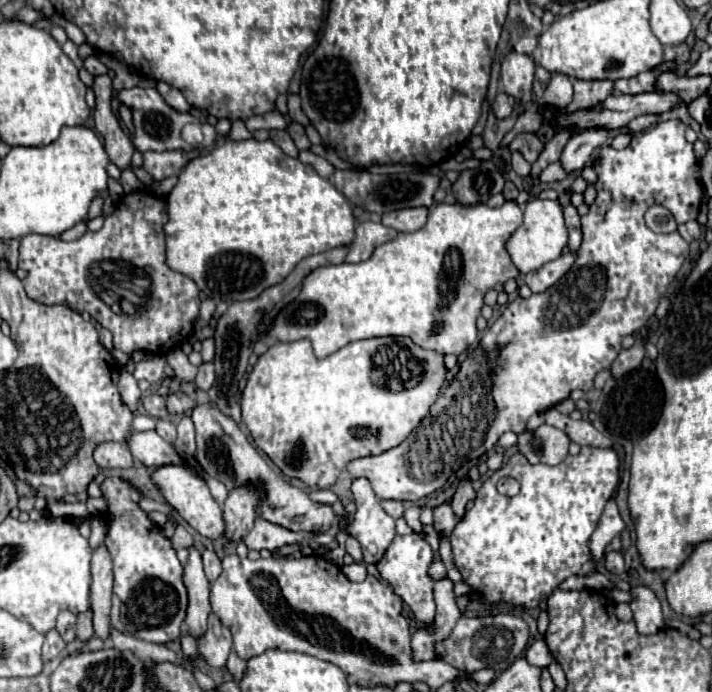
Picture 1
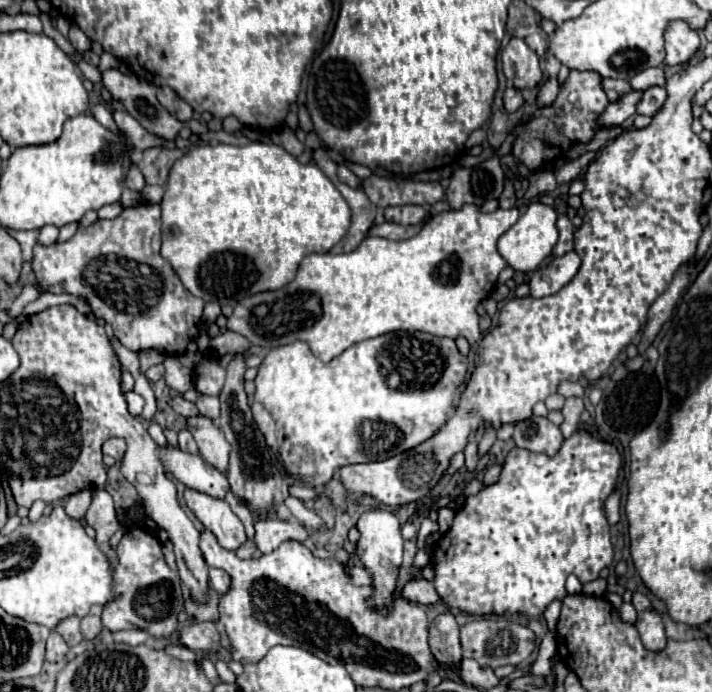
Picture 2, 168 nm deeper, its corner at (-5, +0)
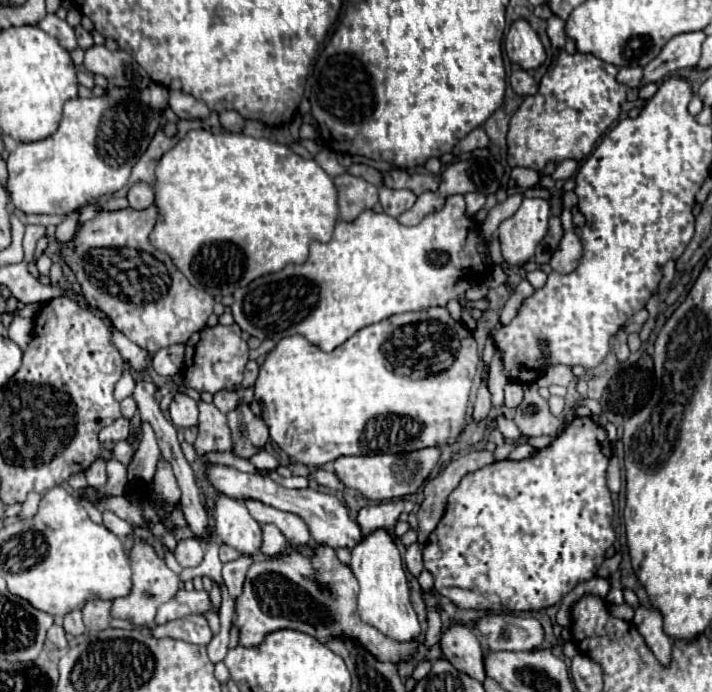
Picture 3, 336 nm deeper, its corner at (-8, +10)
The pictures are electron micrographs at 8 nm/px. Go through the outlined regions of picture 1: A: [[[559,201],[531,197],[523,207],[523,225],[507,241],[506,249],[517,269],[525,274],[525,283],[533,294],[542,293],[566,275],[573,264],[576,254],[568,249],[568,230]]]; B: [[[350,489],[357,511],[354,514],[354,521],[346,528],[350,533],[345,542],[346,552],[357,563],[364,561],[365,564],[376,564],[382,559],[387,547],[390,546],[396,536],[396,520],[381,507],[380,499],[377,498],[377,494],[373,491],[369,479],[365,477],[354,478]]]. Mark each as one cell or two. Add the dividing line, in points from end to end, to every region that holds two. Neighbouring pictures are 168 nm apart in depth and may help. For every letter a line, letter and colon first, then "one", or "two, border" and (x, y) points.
A: two, border (567, 249), (553, 260), (545, 262), (538, 268), (525, 274)
B: two, border (350, 535), (360, 545), (364, 560)

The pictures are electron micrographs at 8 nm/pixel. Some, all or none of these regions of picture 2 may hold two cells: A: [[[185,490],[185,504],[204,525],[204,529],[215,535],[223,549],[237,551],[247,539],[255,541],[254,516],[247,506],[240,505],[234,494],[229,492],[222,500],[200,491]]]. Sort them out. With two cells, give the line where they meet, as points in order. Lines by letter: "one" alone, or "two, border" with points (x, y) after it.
A: two, border (225, 499), (231, 511), (241, 522), (247, 538)

